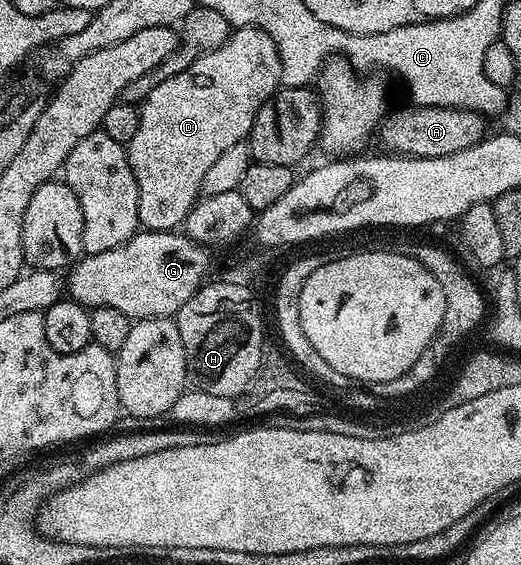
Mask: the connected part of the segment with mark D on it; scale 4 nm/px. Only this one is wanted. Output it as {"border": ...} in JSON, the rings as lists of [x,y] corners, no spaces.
{"border":[[[239,26],[219,48],[199,55],[187,68],[151,88],[139,106],[139,129],[127,143],[139,188],[137,221],[144,229],[176,231],[184,223],[211,164],[231,144],[248,139],[258,108],[280,86],[281,61],[275,40],[254,26]]]}

